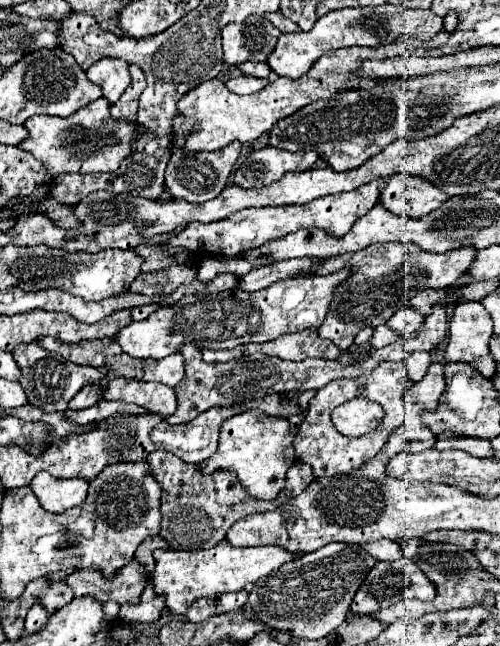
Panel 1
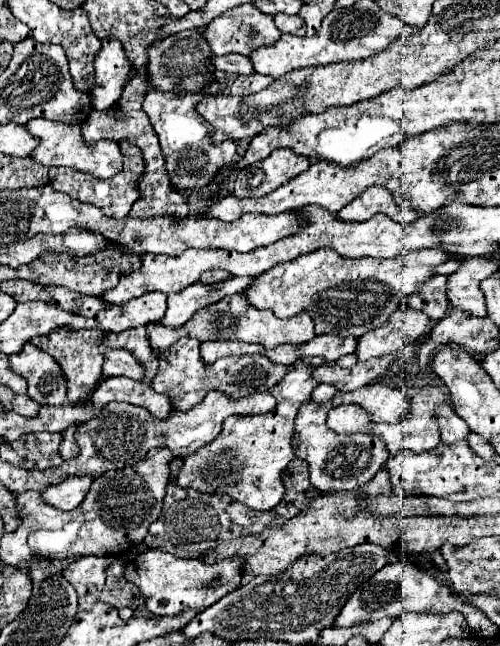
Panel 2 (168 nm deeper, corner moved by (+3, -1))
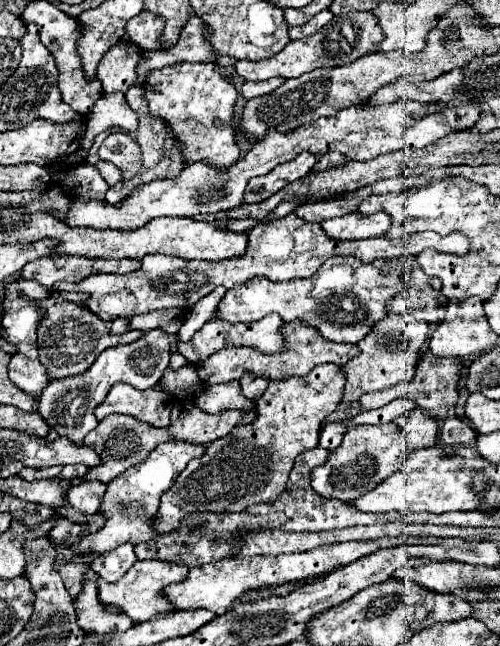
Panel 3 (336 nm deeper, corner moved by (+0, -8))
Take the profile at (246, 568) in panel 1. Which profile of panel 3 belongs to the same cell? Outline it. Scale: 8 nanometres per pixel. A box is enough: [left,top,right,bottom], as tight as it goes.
[98,560,188,624]

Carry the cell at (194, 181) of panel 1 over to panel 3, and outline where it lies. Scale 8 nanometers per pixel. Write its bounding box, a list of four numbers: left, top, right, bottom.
[142,62,240,168]

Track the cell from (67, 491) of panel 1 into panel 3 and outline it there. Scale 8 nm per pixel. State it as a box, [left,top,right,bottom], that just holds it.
[68,480,106,514]

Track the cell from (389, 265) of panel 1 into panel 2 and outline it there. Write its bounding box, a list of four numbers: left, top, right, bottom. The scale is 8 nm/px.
[245,249,451,339]

